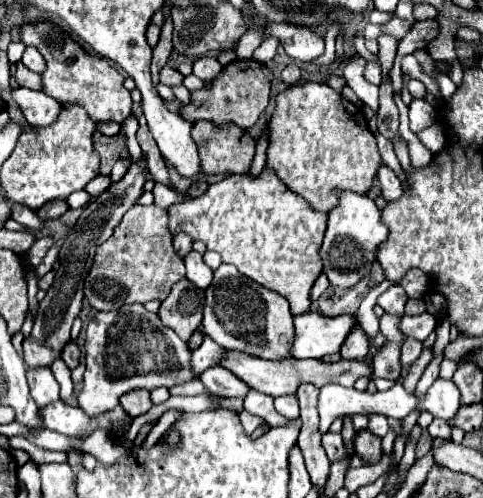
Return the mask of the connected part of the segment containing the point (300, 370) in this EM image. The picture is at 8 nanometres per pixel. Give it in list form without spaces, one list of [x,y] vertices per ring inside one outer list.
[[[227,351],[227,355],[221,359],[221,365],[233,371],[239,379],[243,379],[251,389],[257,389],[267,395],[285,395],[295,393],[299,383],[313,383],[315,387],[321,387],[325,383],[339,383],[345,387],[353,387],[353,383],[359,377],[371,377],[371,369],[363,365],[361,361],[337,361],[337,363],[325,363],[321,359],[281,359],[281,361],[265,361],[253,355],[243,355],[239,351]]]

